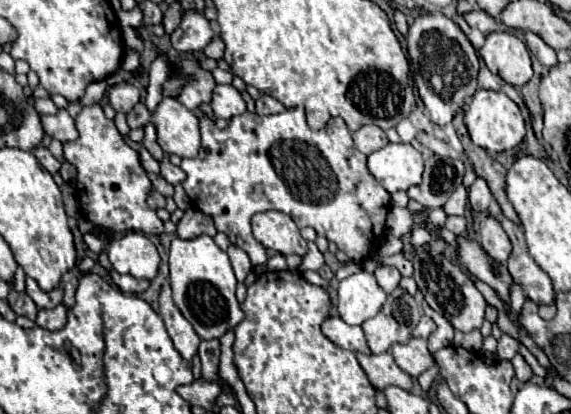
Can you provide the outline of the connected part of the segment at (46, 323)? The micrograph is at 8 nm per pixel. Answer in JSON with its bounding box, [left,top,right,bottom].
[36,304,68,330]

